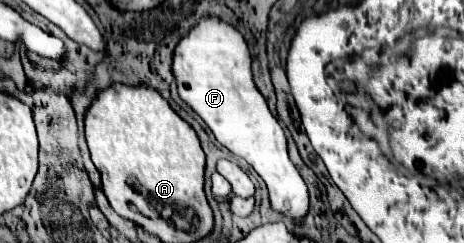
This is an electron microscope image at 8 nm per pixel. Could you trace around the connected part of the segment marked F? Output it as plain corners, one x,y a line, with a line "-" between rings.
203,16
175,46
171,72
179,98
203,118
227,150
247,160
265,180
273,210
285,214
293,226
299,224
309,210
307,186
289,158
283,126
271,114
267,100
253,82
251,54
241,32
217,16

